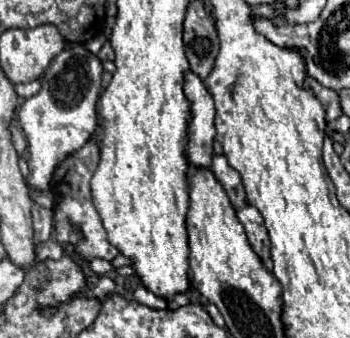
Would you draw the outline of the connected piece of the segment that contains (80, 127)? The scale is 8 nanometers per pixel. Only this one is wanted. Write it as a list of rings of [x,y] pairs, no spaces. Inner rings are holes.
[[[65,44],[65,48],[53,58],[51,66],[47,68],[41,90],[35,96],[25,98],[19,106],[17,118],[29,142],[27,182],[31,182],[31,186],[47,190],[59,160],[63,160],[69,152],[79,150],[93,136],[97,128],[97,98],[101,92],[101,74],[103,66],[95,54],[91,54],[83,44]],[[71,70],[77,70],[77,82],[63,86],[61,80]]]

